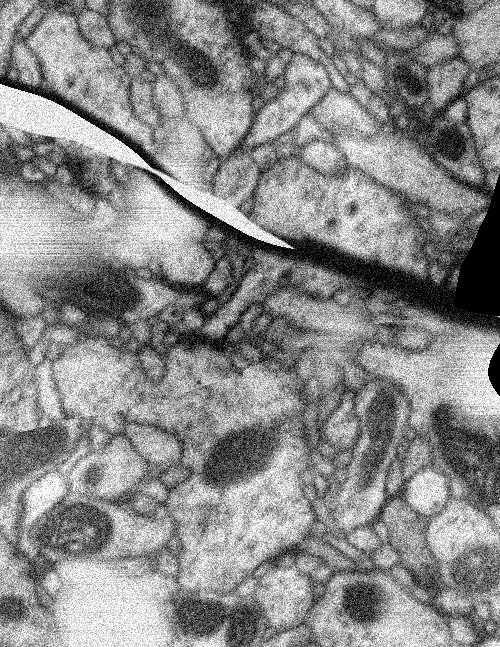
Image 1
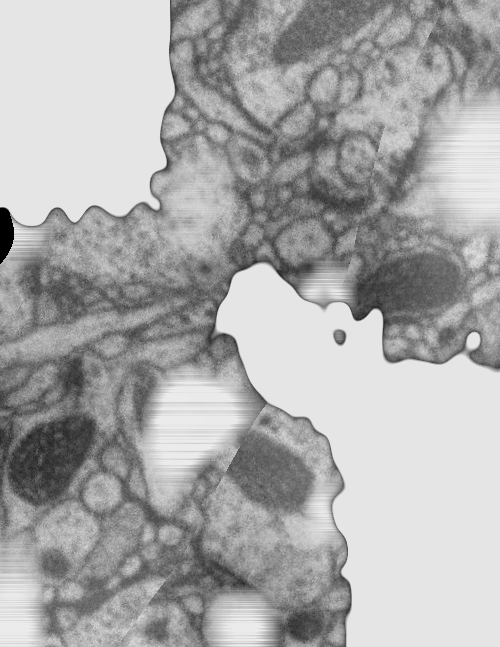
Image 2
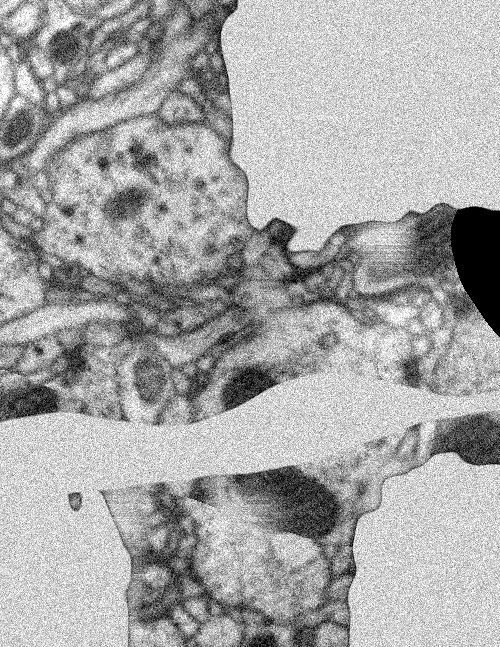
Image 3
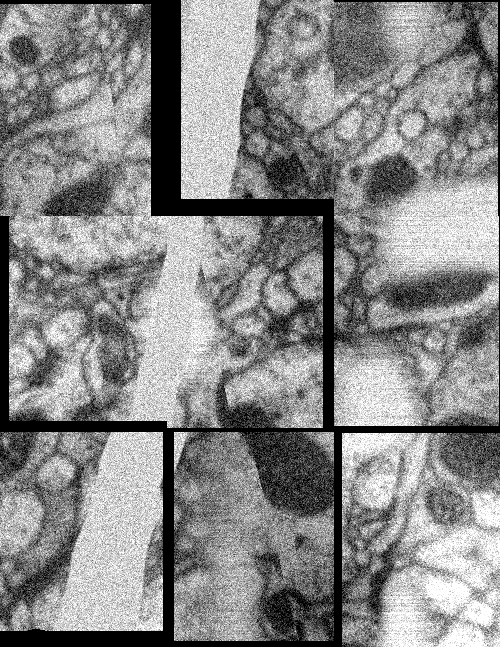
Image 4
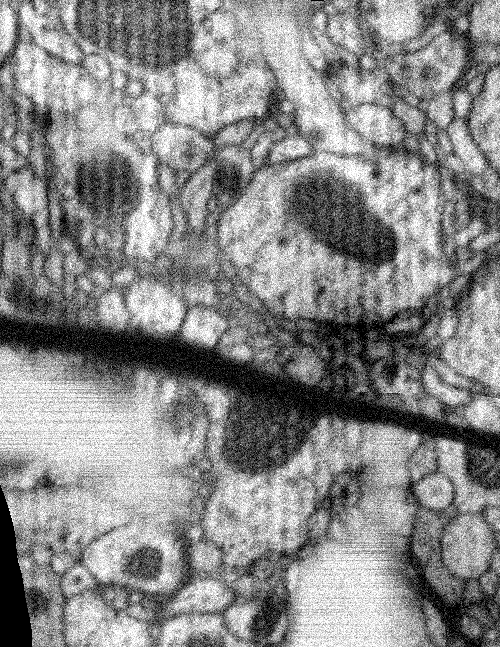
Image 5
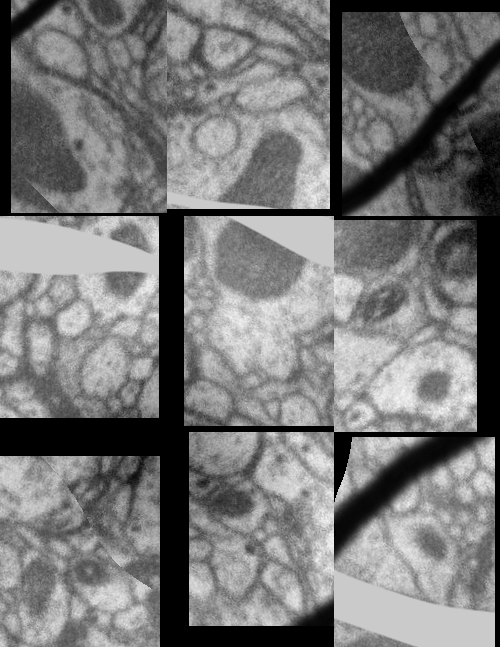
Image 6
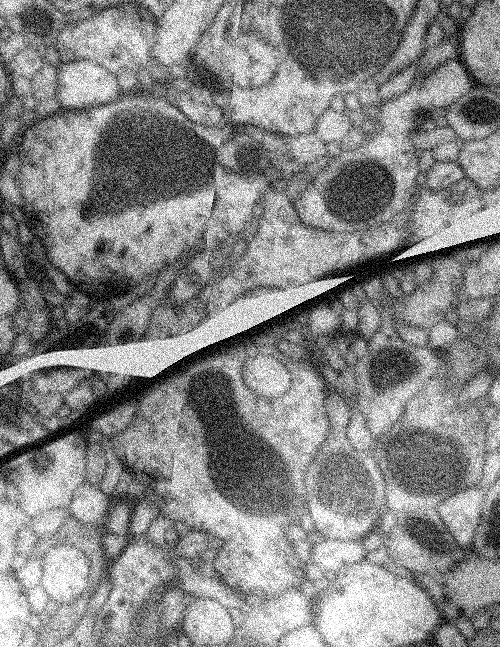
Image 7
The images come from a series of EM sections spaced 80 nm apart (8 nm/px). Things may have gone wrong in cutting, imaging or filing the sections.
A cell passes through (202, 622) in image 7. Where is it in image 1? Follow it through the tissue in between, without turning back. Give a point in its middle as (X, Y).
(286, 596)

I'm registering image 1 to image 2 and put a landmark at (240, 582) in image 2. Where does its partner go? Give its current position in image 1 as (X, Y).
(275, 559)

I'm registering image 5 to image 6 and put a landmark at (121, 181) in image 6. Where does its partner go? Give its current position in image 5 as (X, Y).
(436, 240)

